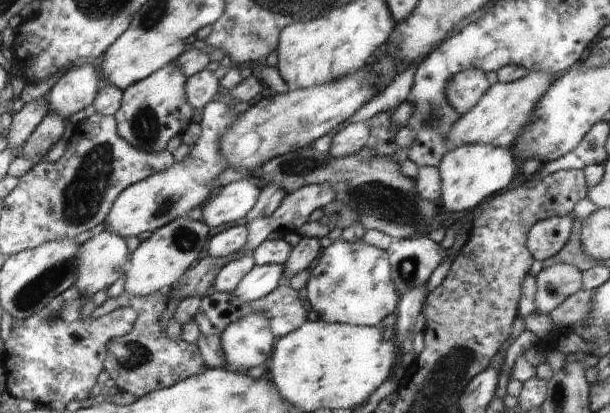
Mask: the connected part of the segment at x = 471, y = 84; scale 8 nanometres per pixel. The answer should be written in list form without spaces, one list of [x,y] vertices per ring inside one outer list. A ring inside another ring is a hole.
[[[464,70],[456,74],[446,86],[446,98],[462,117],[478,104],[490,86],[486,73],[482,70]]]

